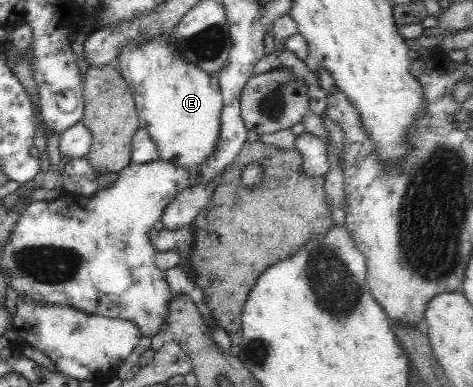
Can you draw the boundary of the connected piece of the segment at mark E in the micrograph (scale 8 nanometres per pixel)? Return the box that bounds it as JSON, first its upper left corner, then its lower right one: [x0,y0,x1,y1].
[115,35,224,169]

